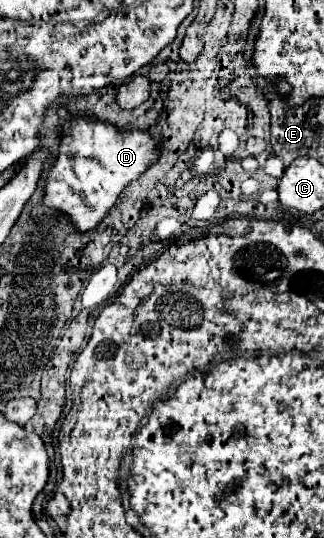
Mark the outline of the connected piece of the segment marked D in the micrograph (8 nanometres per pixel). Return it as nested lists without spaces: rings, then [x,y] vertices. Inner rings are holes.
[[[59,109],[59,123],[63,125],[63,141],[59,157],[53,169],[49,171],[49,181],[45,185],[45,205],[67,213],[81,231],[87,231],[93,229],[107,215],[107,211],[115,205],[125,185],[135,181],[149,167],[149,163],[157,159],[159,139],[141,131],[121,133],[119,129],[107,123],[93,123],[81,117],[71,119],[71,115],[61,109]],[[79,145],[85,145],[85,161],[93,159],[93,163],[89,163],[89,183],[81,183],[81,179],[77,179],[77,171],[71,171],[71,165],[73,163],[77,165]],[[73,157],[75,161],[69,161]]]

